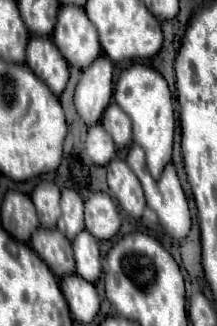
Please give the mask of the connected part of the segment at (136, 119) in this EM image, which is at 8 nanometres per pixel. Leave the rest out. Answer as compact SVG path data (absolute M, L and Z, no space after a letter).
M132 65L120 75L114 91L114 101L132 119L134 143L138 143L144 149L148 169L156 179L162 173L162 167L172 157L172 139L174 139L174 105L166 79L150 67Z

